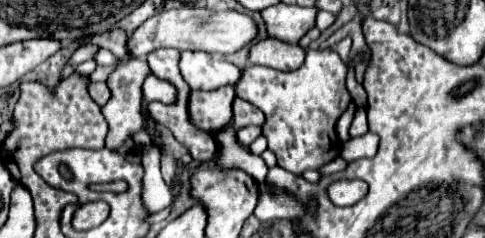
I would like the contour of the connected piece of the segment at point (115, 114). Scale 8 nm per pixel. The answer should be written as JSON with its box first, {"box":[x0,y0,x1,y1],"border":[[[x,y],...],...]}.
{"box":[102,57,148,151],"border":[[[136,57],[128,59],[126,63],[118,65],[110,77],[108,77],[108,87],[112,91],[112,99],[102,107],[102,113],[110,125],[110,131],[108,131],[108,137],[106,137],[106,147],[112,149],[112,151],[118,151],[118,147],[122,147],[128,139],[132,139],[132,135],[136,131],[142,131],[144,127],[144,119],[142,119],[142,113],[140,113],[140,101],[142,101],[142,83],[146,79],[146,73],[148,73],[148,63],[146,61],[140,61]]]}

